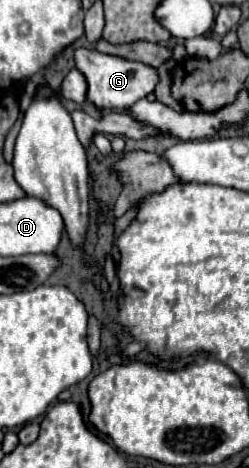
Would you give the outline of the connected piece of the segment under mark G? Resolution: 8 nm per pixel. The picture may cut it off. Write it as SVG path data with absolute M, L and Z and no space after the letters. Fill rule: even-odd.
M77 49L75 63L87 79L87 103L105 111L131 107L135 101L151 95L159 83L159 73L155 67L115 55L103 55L95 49Z

